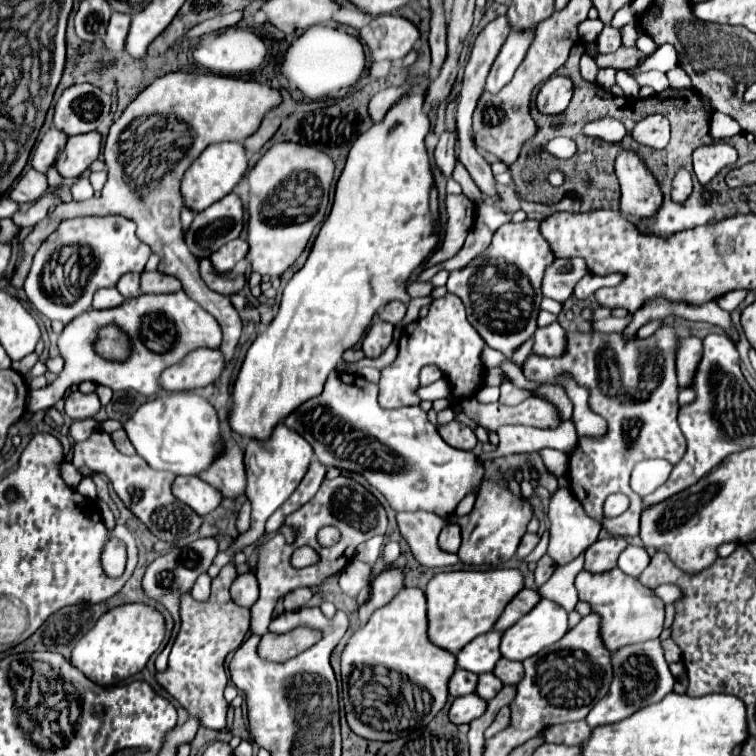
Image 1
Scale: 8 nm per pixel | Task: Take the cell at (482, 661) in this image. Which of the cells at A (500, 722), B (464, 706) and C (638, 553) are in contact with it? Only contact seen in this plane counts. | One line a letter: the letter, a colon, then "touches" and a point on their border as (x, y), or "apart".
A: apart
B: apart
C: apart

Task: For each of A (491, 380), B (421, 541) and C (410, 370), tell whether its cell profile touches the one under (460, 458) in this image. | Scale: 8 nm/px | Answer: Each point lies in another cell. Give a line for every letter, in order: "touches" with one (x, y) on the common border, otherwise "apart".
A: apart
B: touches (423, 510)
C: touches (391, 409)

